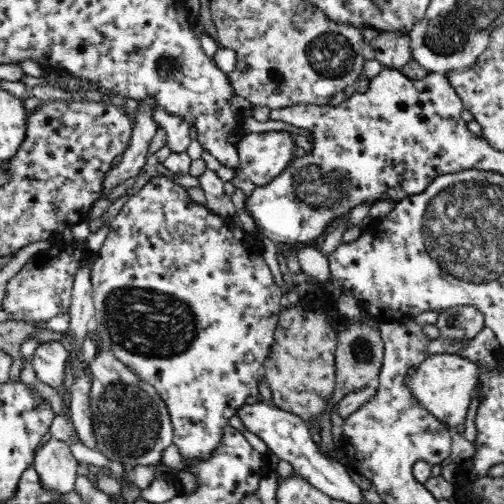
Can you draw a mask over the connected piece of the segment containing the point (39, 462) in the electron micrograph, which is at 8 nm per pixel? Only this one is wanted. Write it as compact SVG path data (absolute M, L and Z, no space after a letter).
M52 437L35 452L32 466L46 490L66 494L74 490L78 464L68 443Z

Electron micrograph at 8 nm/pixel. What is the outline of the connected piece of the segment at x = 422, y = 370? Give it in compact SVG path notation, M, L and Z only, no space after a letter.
M430 354L417 367L412 375L409 389L413 398L428 413L449 427L458 426L466 420L466 413L479 381L477 363L458 354Z

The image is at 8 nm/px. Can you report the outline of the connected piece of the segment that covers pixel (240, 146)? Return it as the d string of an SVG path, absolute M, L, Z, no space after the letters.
M288 131L243 134L236 143L244 180L264 186L290 164L296 143Z

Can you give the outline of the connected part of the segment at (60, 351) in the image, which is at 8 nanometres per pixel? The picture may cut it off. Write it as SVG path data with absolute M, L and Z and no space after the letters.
M53 341L36 349L31 364L40 382L58 389L66 382L66 368L69 368L71 352L65 343Z

